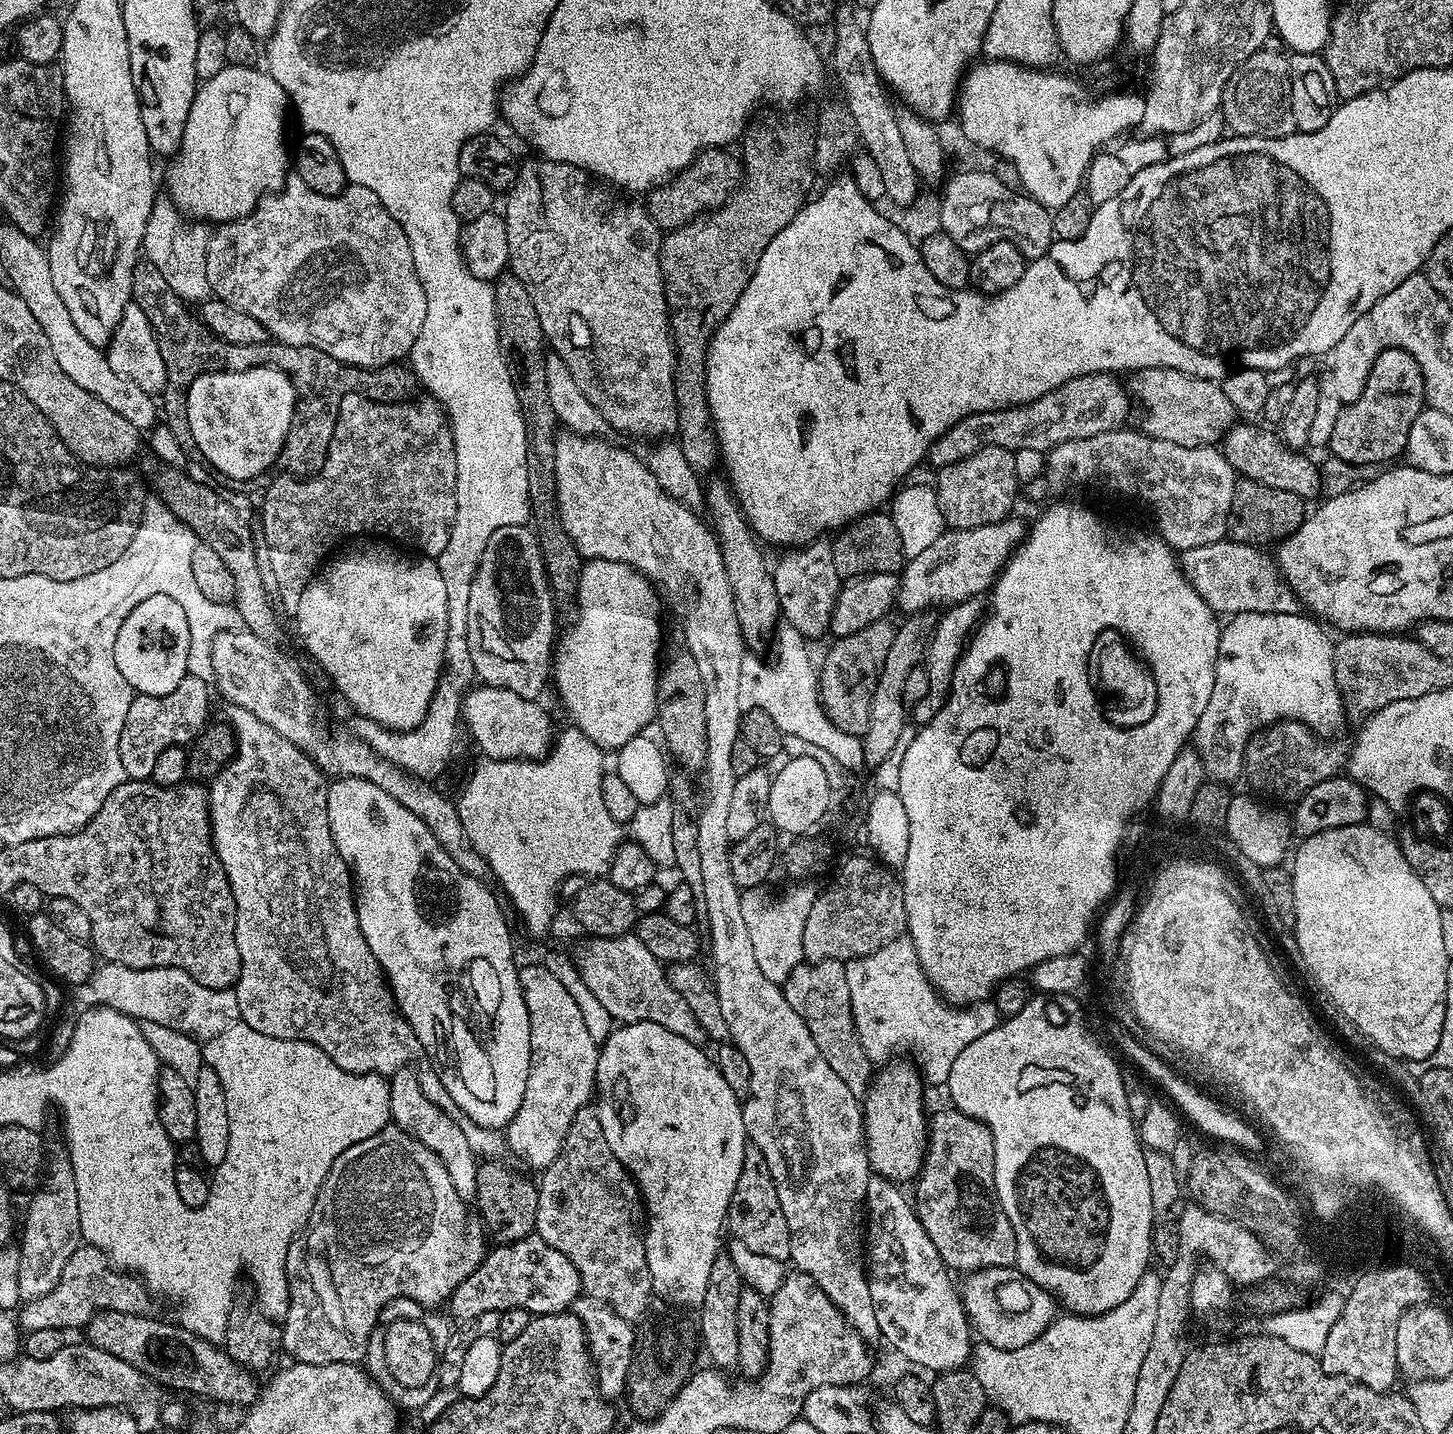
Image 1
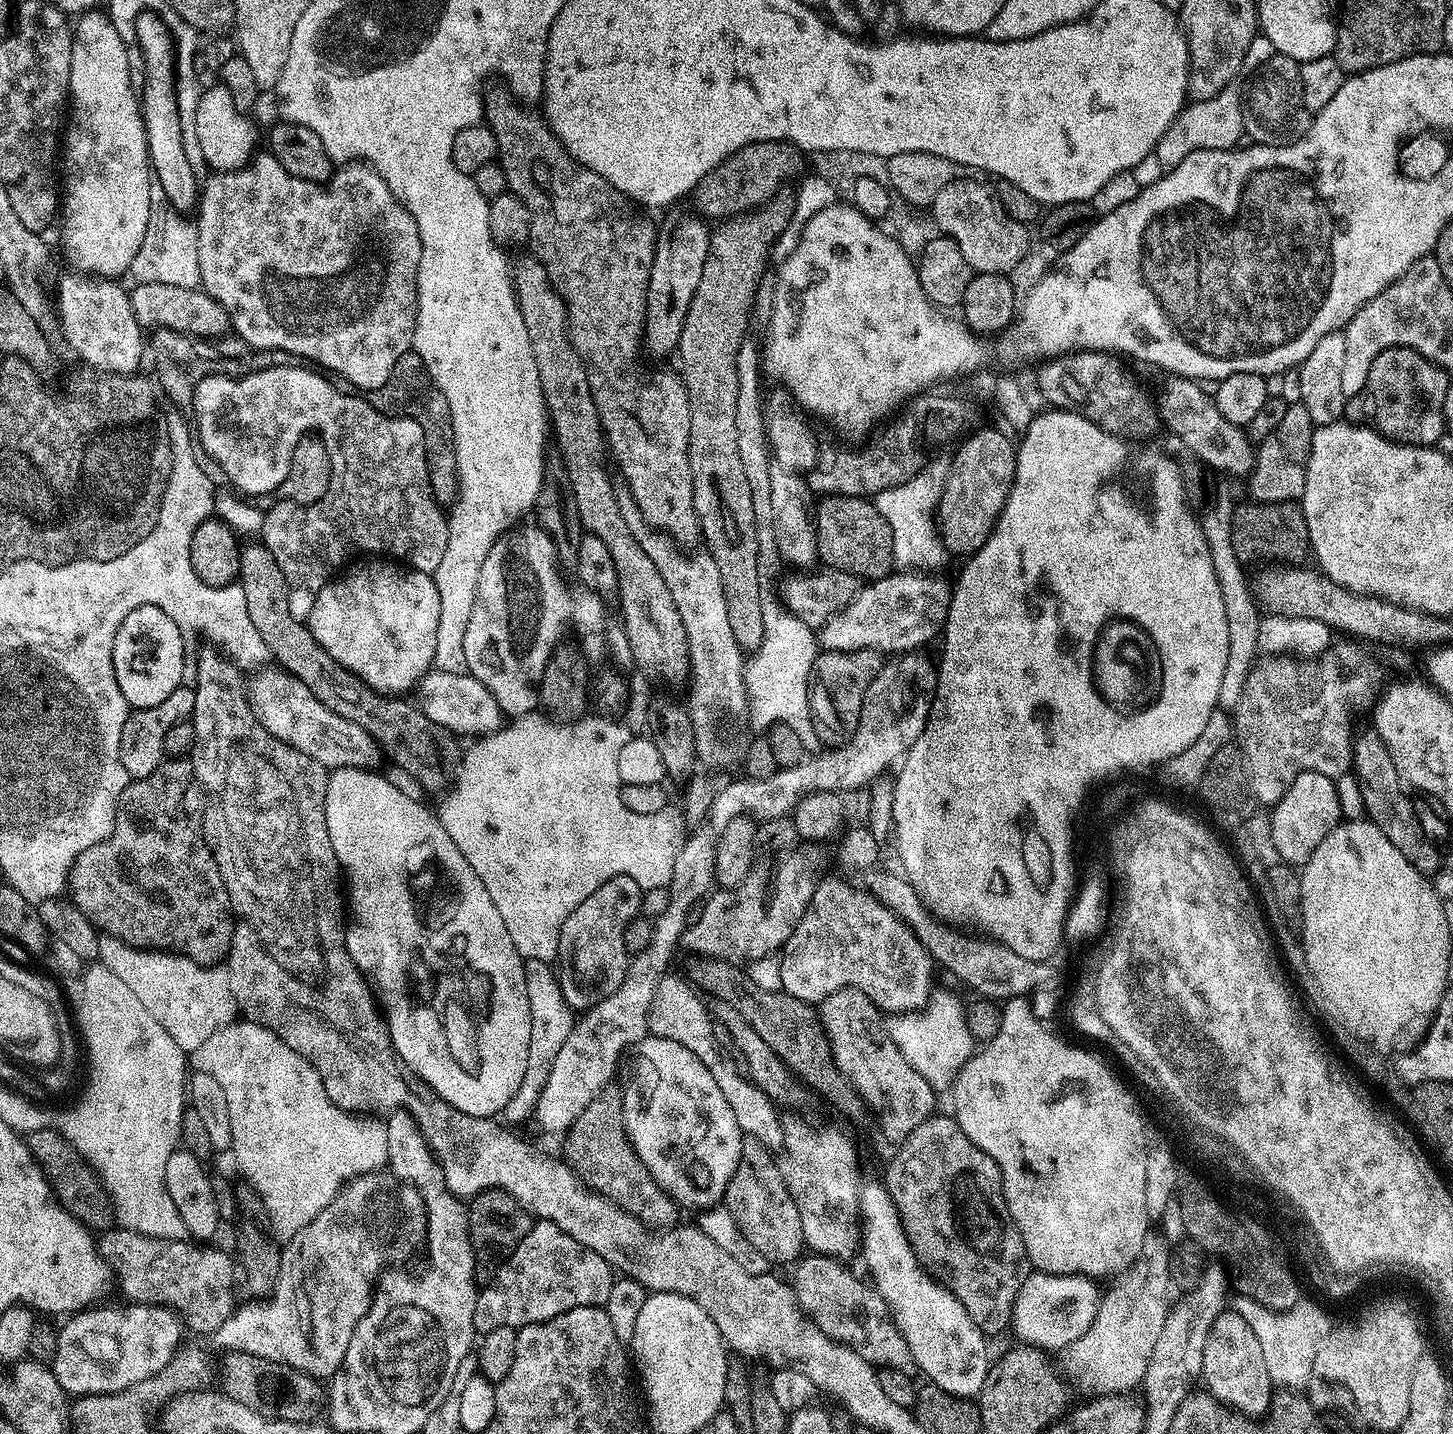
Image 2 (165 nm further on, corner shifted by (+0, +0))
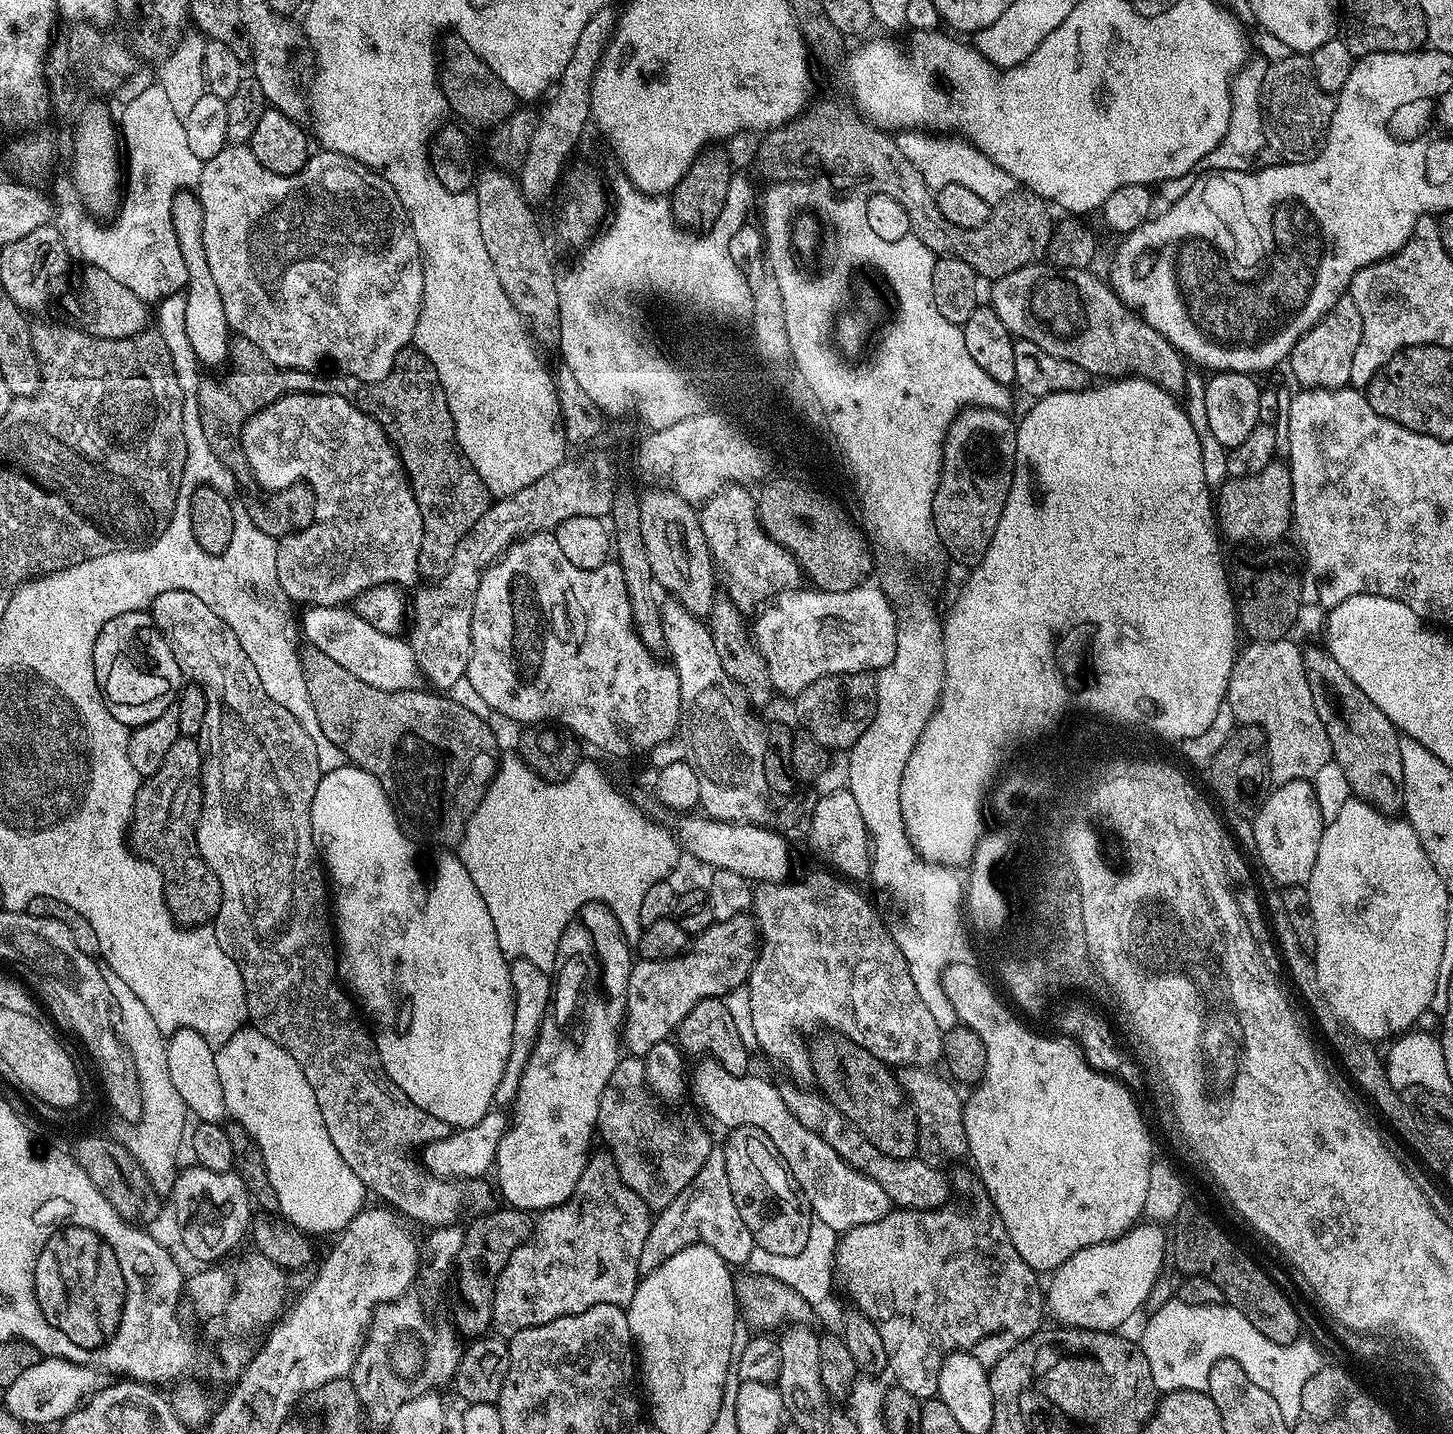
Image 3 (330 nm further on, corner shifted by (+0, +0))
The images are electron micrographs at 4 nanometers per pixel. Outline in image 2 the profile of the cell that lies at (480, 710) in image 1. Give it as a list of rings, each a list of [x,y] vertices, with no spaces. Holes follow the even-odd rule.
[[[429,670],[416,684],[414,694],[416,694],[415,703],[422,710],[422,714],[426,714],[426,718],[430,718],[430,722],[438,722],[438,726],[450,730],[457,737],[479,738],[488,735],[489,732],[497,732],[502,727],[502,713],[498,702],[494,702],[494,698],[486,690],[486,686],[482,686],[482,682],[478,682],[471,674],[446,674]]]

